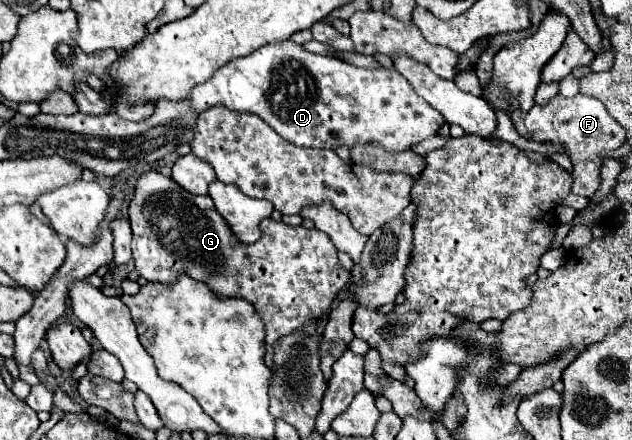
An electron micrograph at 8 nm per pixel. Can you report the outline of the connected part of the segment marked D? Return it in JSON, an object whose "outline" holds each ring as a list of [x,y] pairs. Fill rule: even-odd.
{"outline":[[[293,40],[267,44],[249,56],[227,62],[211,80],[195,86],[189,98],[197,112],[215,104],[251,112],[261,116],[283,140],[321,150],[367,142],[379,144],[387,152],[403,152],[435,136],[445,124],[445,118],[417,96],[397,70],[357,68],[335,56],[311,54]]]}

